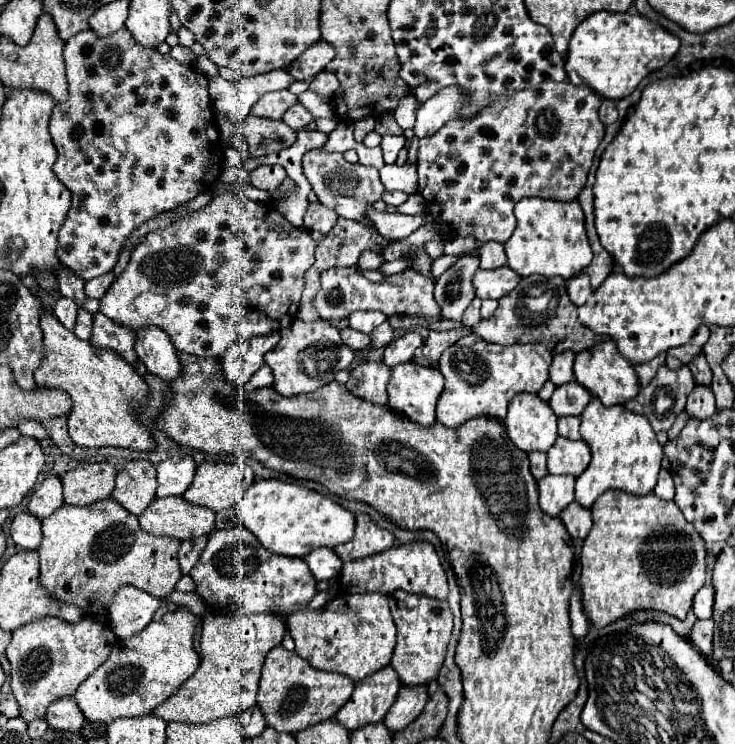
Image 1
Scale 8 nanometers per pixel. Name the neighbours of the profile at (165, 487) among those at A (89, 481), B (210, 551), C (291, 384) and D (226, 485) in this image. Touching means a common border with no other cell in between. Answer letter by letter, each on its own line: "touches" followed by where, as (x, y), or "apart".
A: apart
B: apart
C: apart
D: touches (191, 481)

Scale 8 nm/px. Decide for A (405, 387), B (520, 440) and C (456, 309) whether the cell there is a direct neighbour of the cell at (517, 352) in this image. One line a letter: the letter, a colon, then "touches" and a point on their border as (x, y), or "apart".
A: touches (440, 392)
B: touches (513, 397)
C: apart

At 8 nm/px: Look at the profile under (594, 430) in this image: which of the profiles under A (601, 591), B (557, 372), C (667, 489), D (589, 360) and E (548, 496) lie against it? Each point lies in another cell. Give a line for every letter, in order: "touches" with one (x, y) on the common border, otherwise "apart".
A: touches (618, 490)
B: apart
C: touches (657, 480)
D: touches (604, 404)
E: touches (574, 488)

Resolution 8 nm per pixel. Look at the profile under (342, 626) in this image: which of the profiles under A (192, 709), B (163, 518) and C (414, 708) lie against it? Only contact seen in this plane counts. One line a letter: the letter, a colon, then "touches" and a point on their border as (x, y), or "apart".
A: touches (285, 625)
B: apart
C: apart

